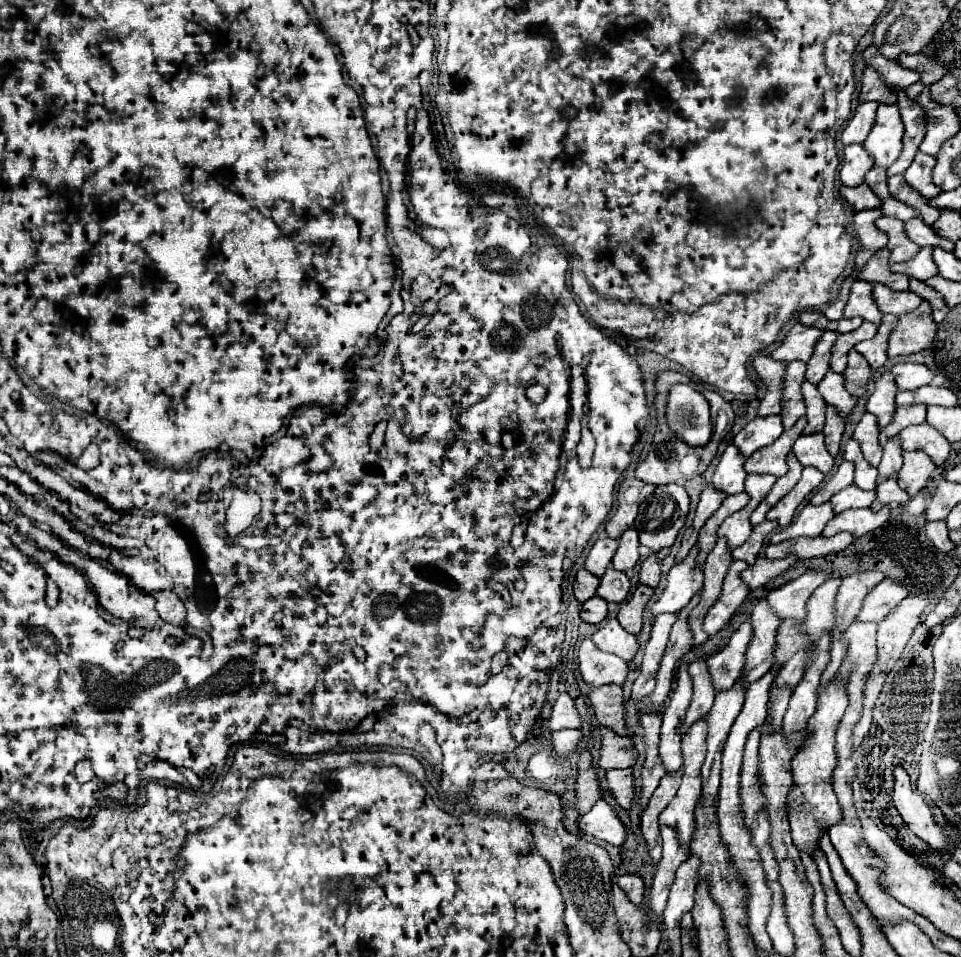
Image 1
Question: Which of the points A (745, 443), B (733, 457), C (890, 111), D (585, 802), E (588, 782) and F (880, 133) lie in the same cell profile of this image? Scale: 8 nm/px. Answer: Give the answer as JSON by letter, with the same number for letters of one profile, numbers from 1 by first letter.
{"A":1,"B":2,"C":3,"D":4,"E":4,"F":3}

